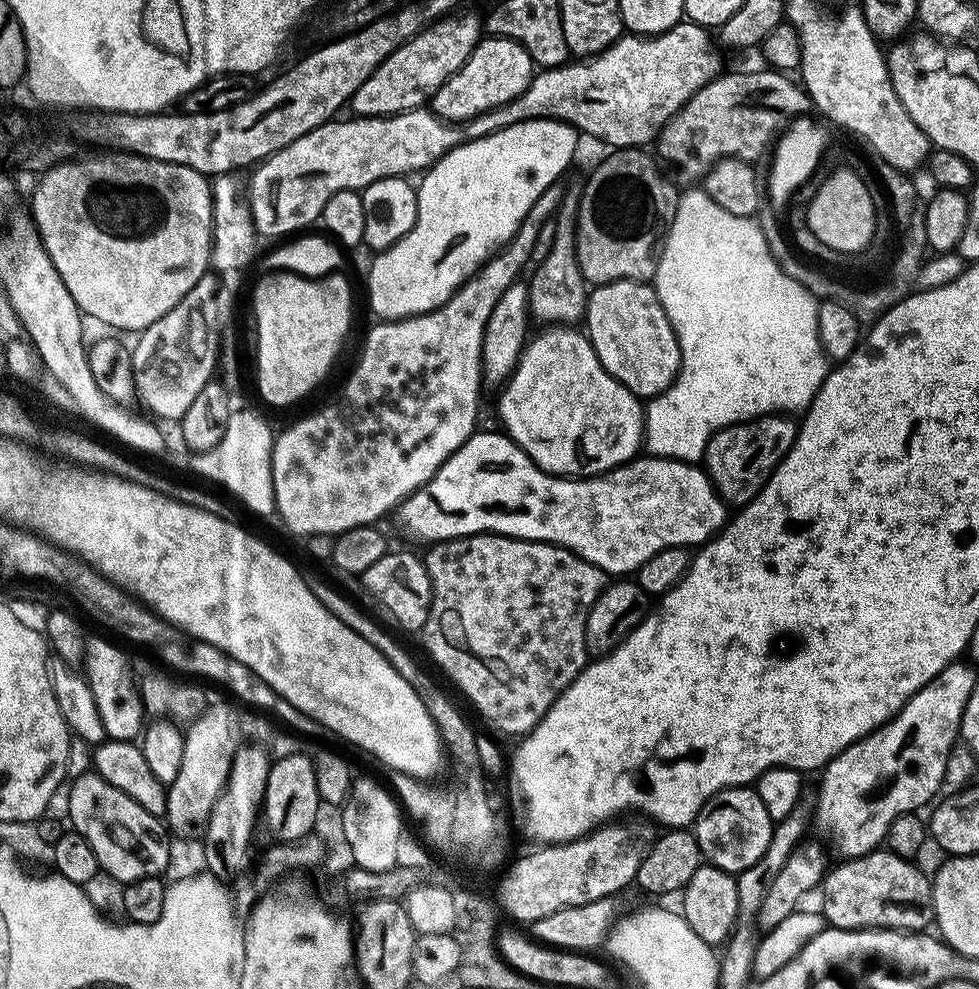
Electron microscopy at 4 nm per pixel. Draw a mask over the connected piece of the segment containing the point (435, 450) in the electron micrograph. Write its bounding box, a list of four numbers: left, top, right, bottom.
[272,186,561,538]

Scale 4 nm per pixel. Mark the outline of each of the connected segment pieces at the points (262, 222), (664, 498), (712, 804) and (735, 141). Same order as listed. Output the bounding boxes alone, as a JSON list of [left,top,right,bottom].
[[246,107,462,237],[484,454,726,578],[694,786,774,874],[654,70,810,180]]

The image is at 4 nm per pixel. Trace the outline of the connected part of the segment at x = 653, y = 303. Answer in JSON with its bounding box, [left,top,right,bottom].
[586,280,680,397]

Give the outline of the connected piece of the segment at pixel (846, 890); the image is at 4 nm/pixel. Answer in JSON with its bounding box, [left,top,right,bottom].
[822,850,934,932]

